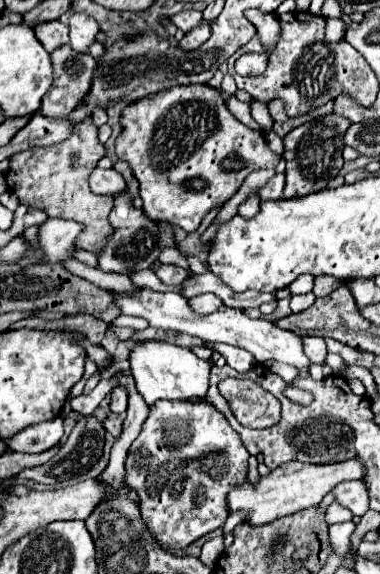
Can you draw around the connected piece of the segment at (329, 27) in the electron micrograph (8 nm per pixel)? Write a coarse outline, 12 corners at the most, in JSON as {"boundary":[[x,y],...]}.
{"boundary":[[326,19],[326,39],[342,41],[346,23],[342,19]]}

